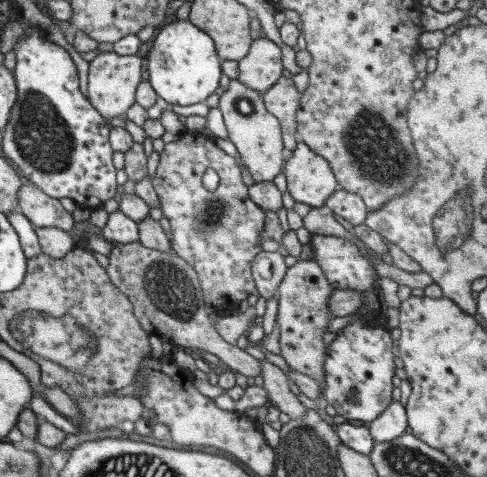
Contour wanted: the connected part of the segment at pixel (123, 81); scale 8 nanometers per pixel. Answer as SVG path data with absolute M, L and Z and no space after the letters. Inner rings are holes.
M114 52L98 53L88 62L87 100L104 119L125 113L135 103L134 92L141 82L140 67L141 59L138 56L119 56Z

